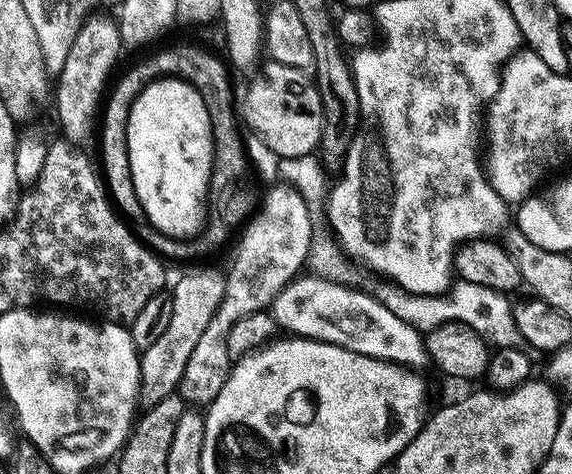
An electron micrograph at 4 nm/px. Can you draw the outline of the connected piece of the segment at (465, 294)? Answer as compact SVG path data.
M459 279L452 284L448 295L417 295L404 291L399 291L397 295L385 295L382 301L390 312L413 326L421 334L427 334L444 323L458 322L476 330L480 338L497 349L502 347L522 348L527 345L525 338L518 332L513 322L513 305L509 297L497 293L494 289L483 288L480 284L470 284L464 279Z

